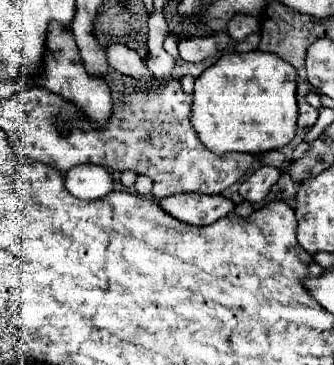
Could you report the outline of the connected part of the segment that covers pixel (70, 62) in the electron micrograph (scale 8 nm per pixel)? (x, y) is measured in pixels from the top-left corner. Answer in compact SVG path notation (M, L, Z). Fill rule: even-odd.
M51 24L49 26L49 34L47 34L47 56L45 56L45 66L43 66L43 74L39 74L39 78L35 82L29 84L41 84L47 90L51 90L53 94L61 94L65 100L73 102L83 116L95 126L95 128L105 128L105 124L111 120L111 90L105 86L103 80L95 80L93 76L87 74L85 66L81 64L81 56L79 56L79 48L73 40L73 34L67 32L67 28L61 28L59 24Z

